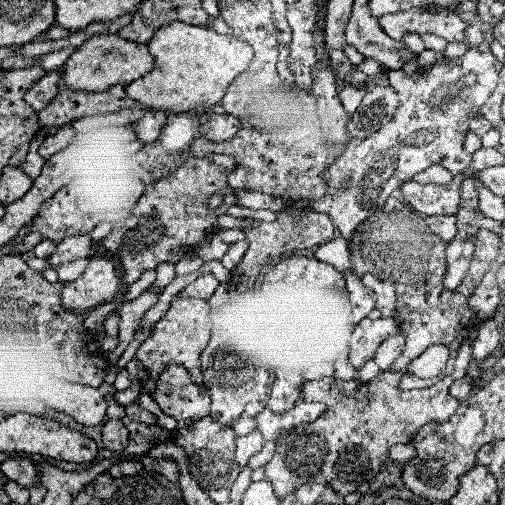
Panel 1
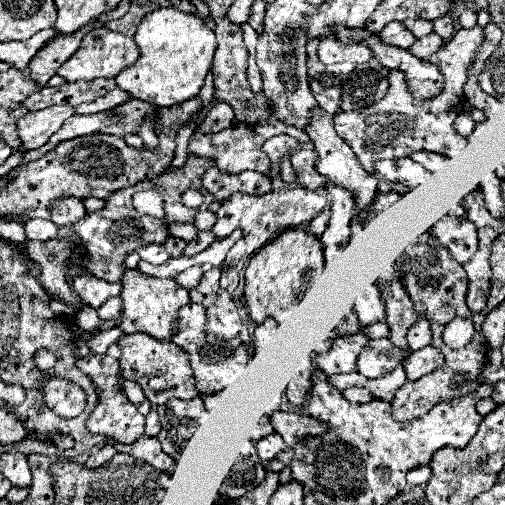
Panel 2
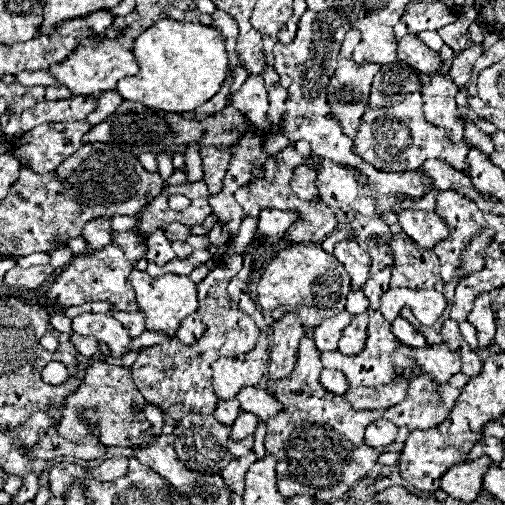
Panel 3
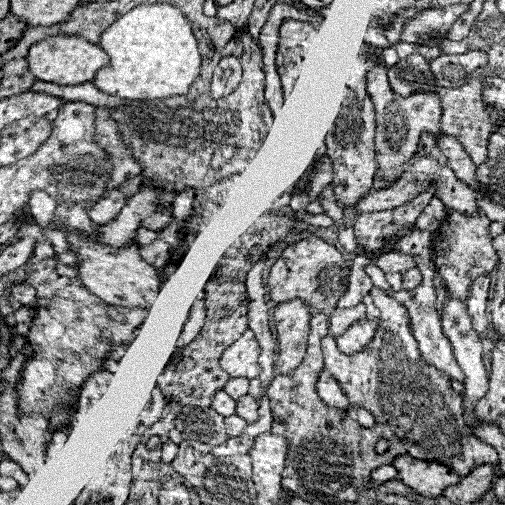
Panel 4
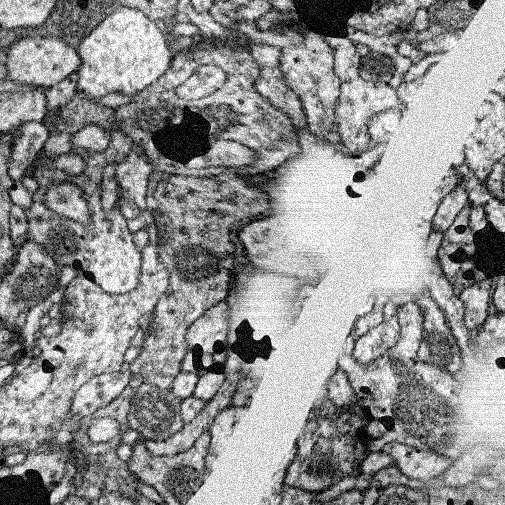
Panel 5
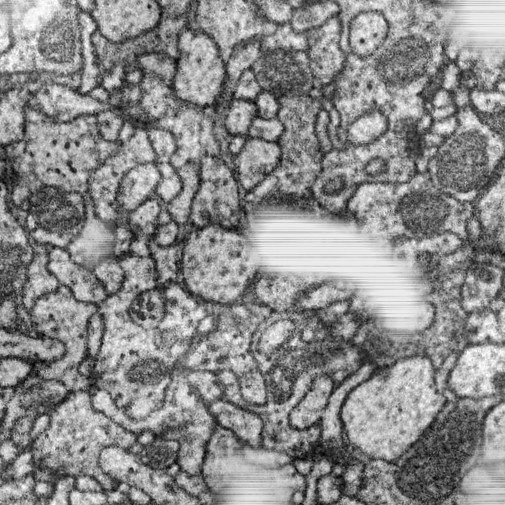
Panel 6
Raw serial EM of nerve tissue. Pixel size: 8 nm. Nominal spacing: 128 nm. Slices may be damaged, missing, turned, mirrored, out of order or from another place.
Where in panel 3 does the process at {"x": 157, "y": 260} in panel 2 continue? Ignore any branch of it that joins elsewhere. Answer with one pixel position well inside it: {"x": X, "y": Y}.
{"x": 160, "y": 252}

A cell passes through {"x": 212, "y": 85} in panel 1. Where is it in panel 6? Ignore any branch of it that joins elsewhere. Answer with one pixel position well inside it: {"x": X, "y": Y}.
{"x": 381, "y": 417}

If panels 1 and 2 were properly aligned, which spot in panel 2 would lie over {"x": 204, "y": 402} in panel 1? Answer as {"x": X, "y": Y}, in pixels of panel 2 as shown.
{"x": 187, "y": 387}

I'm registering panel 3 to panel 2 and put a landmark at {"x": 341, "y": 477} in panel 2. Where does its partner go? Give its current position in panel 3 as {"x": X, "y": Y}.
{"x": 312, "y": 461}

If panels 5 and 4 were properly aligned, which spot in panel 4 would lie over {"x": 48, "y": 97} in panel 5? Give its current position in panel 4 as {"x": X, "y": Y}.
{"x": 59, "y": 99}

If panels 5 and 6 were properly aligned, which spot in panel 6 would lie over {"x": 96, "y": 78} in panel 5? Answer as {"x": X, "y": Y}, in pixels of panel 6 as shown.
{"x": 415, "y": 378}

